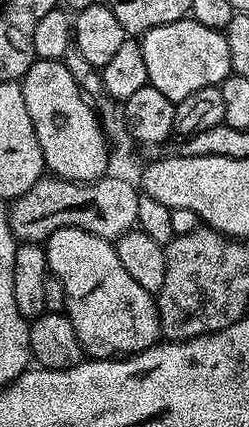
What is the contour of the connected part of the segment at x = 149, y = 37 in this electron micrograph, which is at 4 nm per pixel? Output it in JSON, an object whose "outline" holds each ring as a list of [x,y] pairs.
{"outline":[[[183,19],[176,23],[164,23],[164,27],[152,27],[141,34],[140,44],[144,51],[144,64],[148,67],[148,83],[160,91],[160,95],[168,95],[172,102],[183,101],[192,95],[192,91],[200,91],[200,87],[221,86],[225,77],[231,76],[230,56],[228,55],[228,39],[221,29],[204,27],[204,23],[196,23],[192,19]]]}

